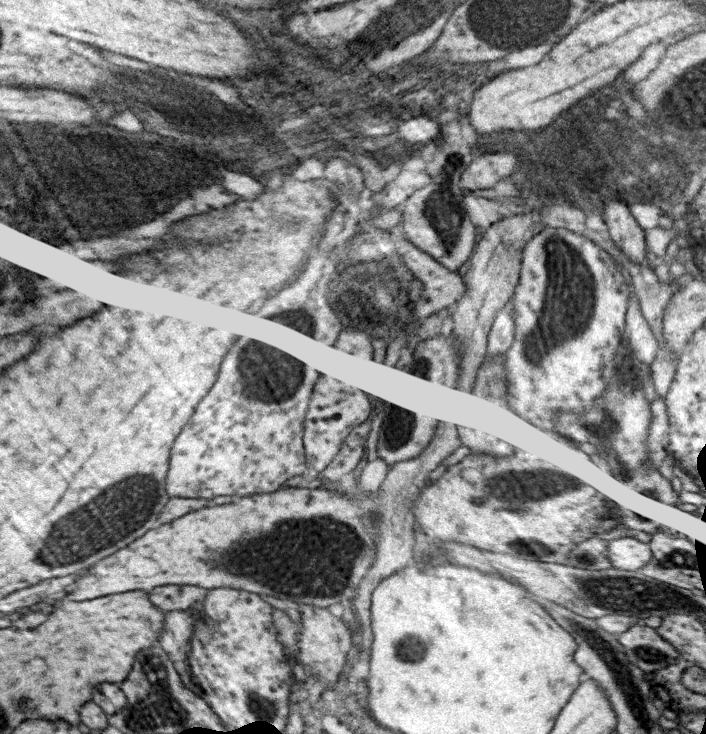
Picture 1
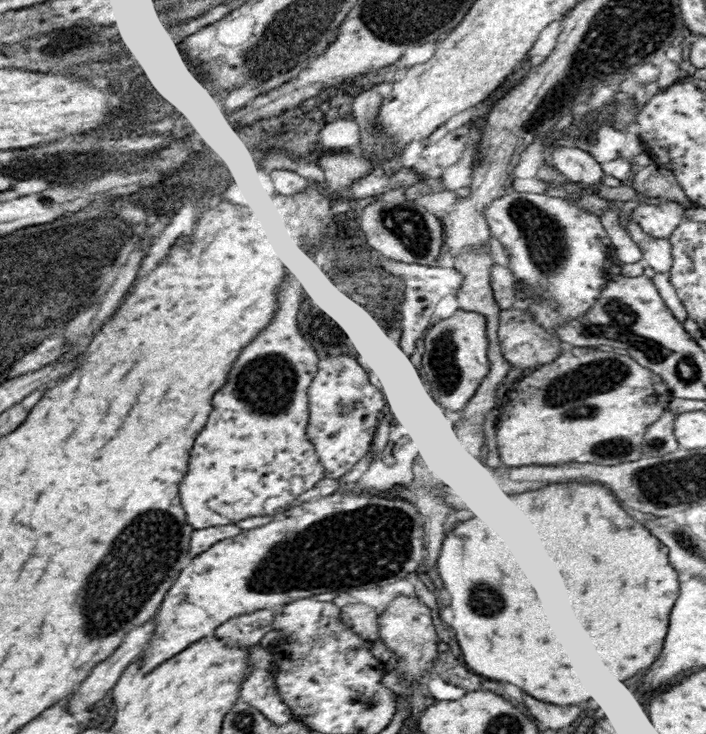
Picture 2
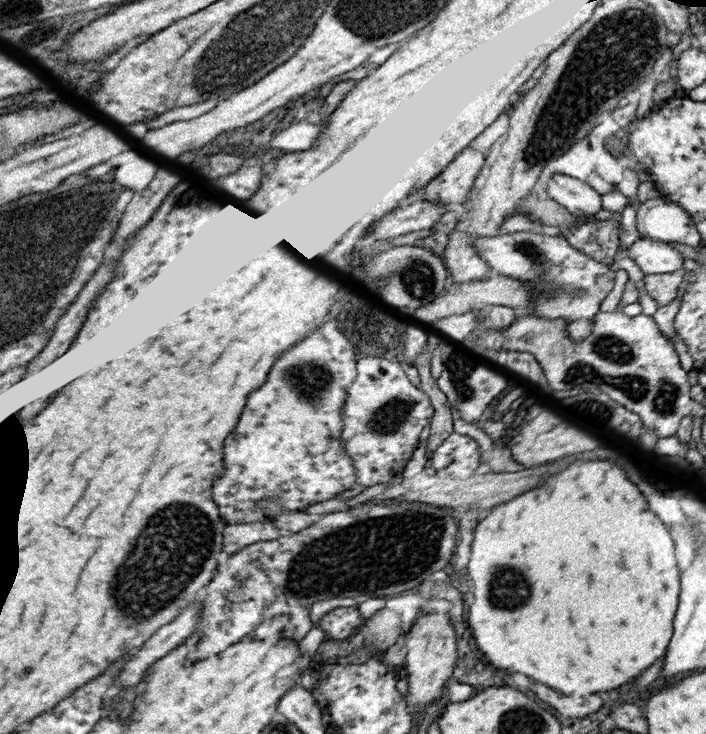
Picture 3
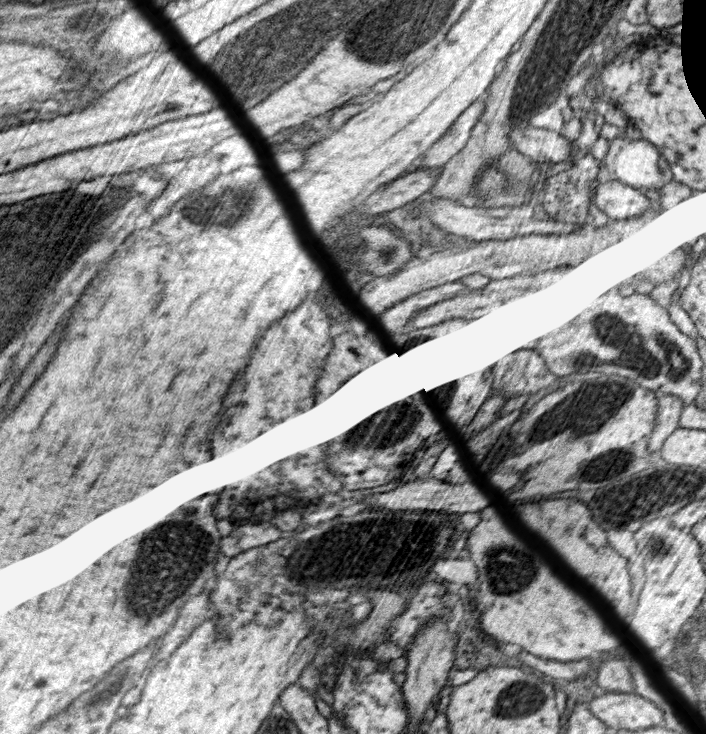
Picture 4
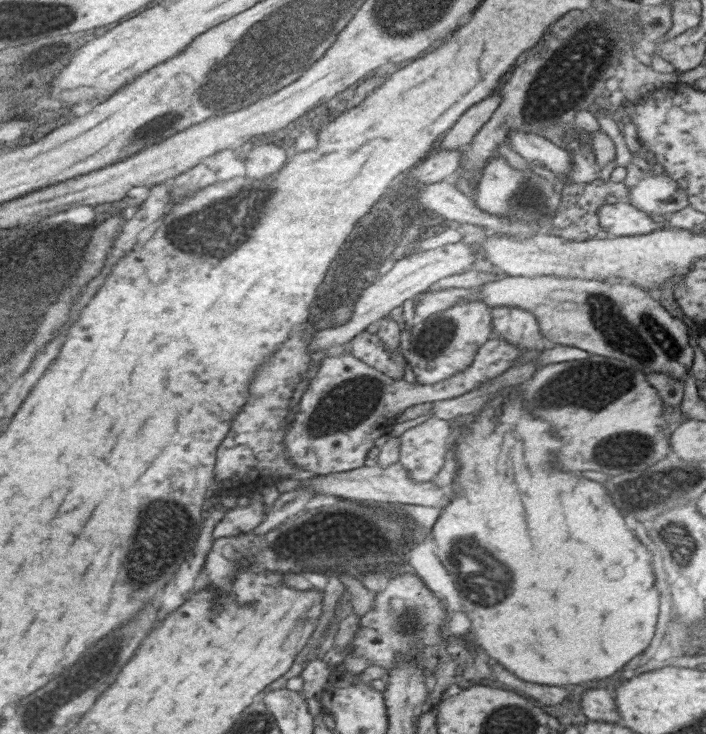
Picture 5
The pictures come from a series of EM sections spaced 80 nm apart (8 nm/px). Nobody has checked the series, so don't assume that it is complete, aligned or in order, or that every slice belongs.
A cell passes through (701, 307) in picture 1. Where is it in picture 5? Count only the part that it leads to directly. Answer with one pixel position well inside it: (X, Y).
(626, 219)

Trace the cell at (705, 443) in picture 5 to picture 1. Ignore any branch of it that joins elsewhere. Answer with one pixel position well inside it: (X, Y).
(628, 554)

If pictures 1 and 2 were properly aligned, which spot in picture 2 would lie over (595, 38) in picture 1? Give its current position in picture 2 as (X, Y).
(500, 7)

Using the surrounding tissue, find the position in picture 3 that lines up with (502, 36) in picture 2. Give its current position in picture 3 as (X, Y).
(480, 33)

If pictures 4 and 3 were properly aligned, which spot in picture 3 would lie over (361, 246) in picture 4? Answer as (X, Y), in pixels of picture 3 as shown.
(397, 271)

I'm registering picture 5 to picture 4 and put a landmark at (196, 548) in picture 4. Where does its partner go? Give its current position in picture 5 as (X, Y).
(183, 529)

